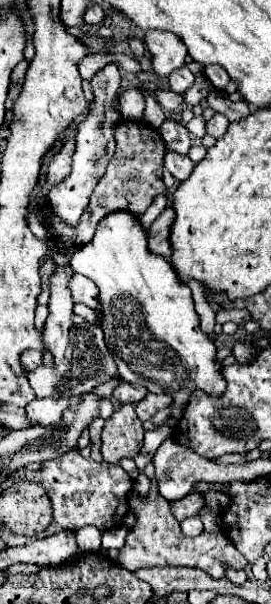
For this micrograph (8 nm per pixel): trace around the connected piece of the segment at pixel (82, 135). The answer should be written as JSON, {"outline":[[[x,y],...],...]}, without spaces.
{"outline":[[[115,63],[105,65],[93,79],[93,109],[87,115],[87,119],[83,123],[77,125],[77,149],[73,155],[73,171],[69,177],[65,177],[57,187],[53,187],[49,191],[49,203],[55,215],[59,215],[65,223],[75,225],[81,217],[81,213],[85,211],[87,203],[89,203],[89,195],[97,183],[97,179],[103,175],[109,159],[115,153],[115,139],[113,139],[113,125],[121,119],[119,113],[115,113],[113,109],[113,101],[117,99],[117,91],[121,85],[121,77],[119,77],[119,67]]]}

